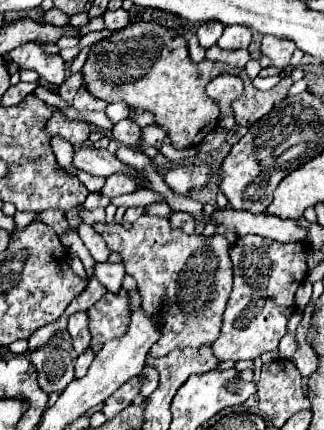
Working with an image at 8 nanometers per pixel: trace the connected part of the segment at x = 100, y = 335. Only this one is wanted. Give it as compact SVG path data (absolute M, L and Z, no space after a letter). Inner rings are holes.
M121 289L119 293L105 293L89 311L89 333L91 333L91 349L97 353L105 341L125 335L129 327L131 307L129 293Z

